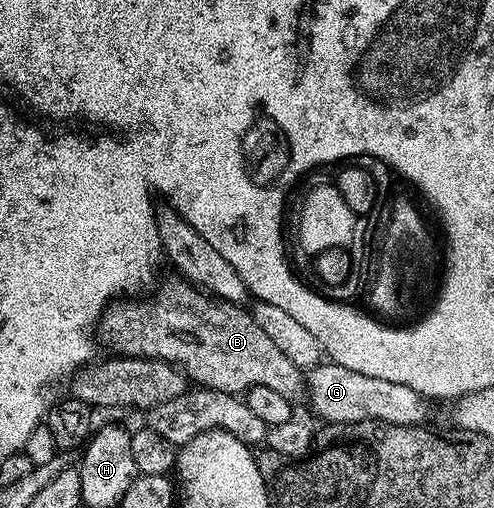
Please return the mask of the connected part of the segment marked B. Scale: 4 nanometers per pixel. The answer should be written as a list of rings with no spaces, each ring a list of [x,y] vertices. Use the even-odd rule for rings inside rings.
[[[176,278],[177,280],[165,280],[161,285],[156,285],[157,293],[153,296],[153,304],[137,304],[136,299],[133,298],[121,298],[116,302],[110,303],[109,307],[105,309],[101,314],[99,321],[99,340],[106,344],[109,348],[114,348],[114,353],[121,356],[139,356],[147,360],[166,360],[168,364],[176,364],[183,366],[183,371],[190,381],[193,380],[205,390],[212,390],[217,394],[243,394],[251,386],[267,386],[270,390],[275,390],[279,394],[283,394],[283,398],[297,402],[300,401],[301,396],[304,397],[307,392],[307,380],[303,375],[302,369],[295,366],[295,362],[291,362],[291,358],[286,358],[283,355],[283,350],[279,350],[279,346],[275,346],[275,342],[271,342],[271,338],[267,338],[262,328],[259,327],[259,322],[253,320],[252,311],[246,310],[240,303],[229,303],[226,300],[220,300],[214,298],[212,295],[206,294],[200,287],[194,283],[190,283],[184,278]]]

